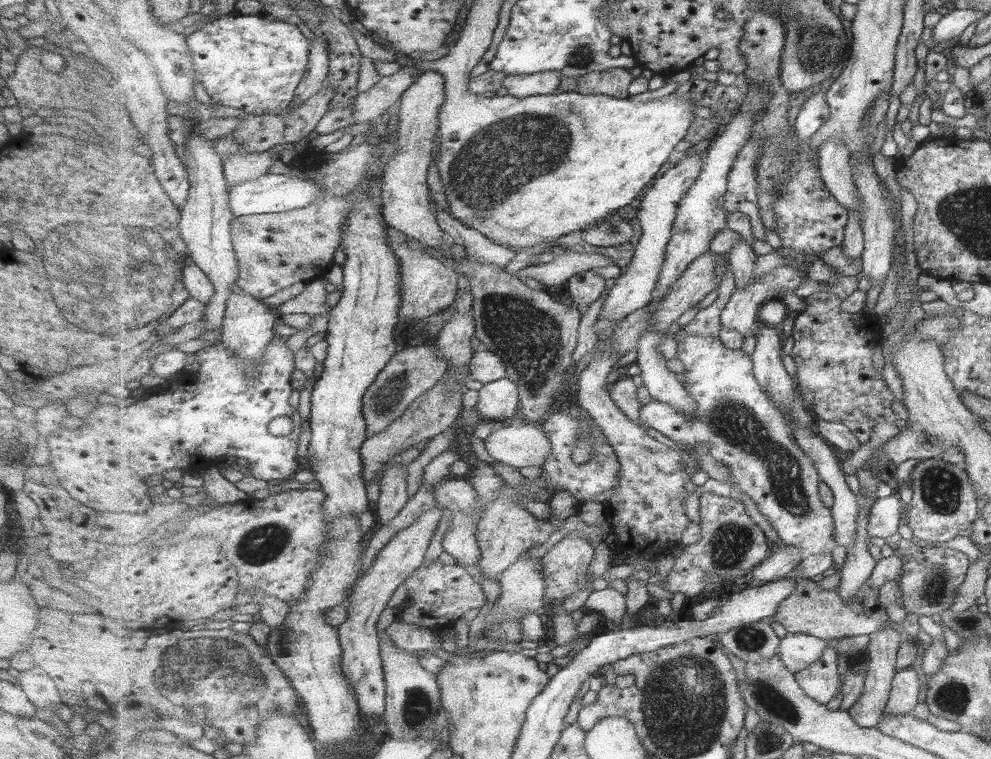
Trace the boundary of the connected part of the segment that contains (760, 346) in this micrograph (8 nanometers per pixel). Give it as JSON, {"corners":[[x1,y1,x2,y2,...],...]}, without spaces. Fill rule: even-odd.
{"corners":[[757,322,757,344,752,359,754,372,761,387,773,397,775,405,791,409,791,399,795,399,793,379,783,366,783,336,780,327,770,323]]}

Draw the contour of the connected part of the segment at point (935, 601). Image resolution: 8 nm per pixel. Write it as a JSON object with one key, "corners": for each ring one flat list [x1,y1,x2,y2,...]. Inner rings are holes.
{"corners":[[924,548,921,552,908,556,908,560,902,567,902,574,895,579,901,590,901,595,897,595,897,602,900,601,911,614,918,616,938,614,941,616,955,604,961,584,967,580,971,568,972,563,969,562,967,554,963,554,959,550]]}

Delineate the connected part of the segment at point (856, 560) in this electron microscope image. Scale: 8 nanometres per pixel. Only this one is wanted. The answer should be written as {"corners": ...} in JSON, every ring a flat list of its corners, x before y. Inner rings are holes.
{"corners":[[860,506,858,528,854,537,854,544,847,551,847,556,840,571,839,595,845,603,851,603,853,597,859,593,863,583,871,578,878,561,869,552,871,538,868,525,870,508]]}

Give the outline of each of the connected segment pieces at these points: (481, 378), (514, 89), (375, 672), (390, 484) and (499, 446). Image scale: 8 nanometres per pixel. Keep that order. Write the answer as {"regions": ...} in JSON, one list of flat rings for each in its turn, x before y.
{"regions":[[[483,346,475,350,470,368,471,374,468,378,478,380,483,385,501,380,508,375,505,361,495,352,489,351]],[[541,72,537,75,509,75,504,81,507,94,517,98,527,98,555,94,559,91,563,72]],[[437,506,426,511,410,528,398,532,378,552,373,565,356,582,357,585,349,597,349,605,346,605,349,619,339,627,340,642,343,646,343,671,357,691,360,709,372,723,384,720,387,700,384,660,380,649,381,632,377,631,377,622,381,618,381,612,387,608,393,592,424,566,426,551,444,516,443,510,444,508]],[[397,463,383,472,379,482,380,497,377,500,377,516,380,526,394,520,409,503,407,494,407,465]],[[526,423,494,427,484,444,491,457,517,468,543,467,553,451,541,425]]]}

